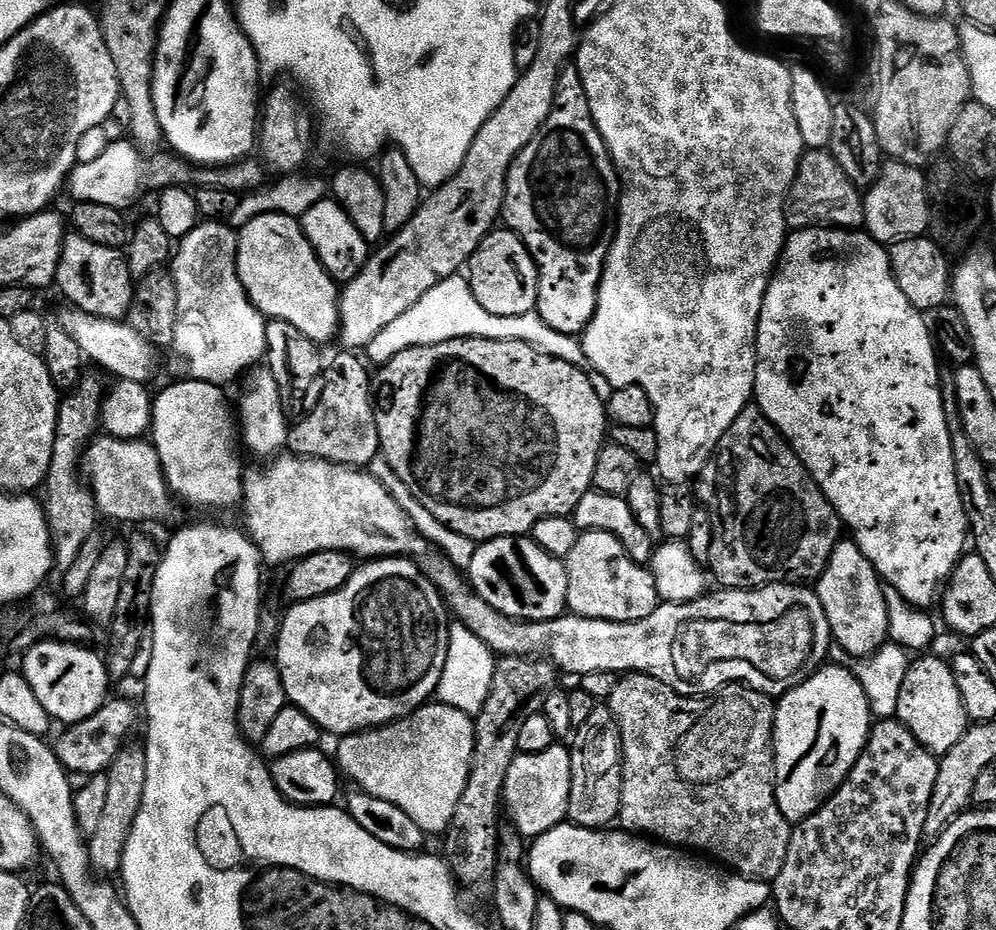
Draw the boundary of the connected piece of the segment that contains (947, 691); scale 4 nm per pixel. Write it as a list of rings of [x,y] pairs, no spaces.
[[[925,654],[921,660],[913,659],[909,672],[902,683],[902,690],[898,699],[898,708],[895,719],[907,726],[924,748],[928,748],[933,754],[949,752],[968,732],[970,721],[966,714],[966,706],[962,704],[962,694],[958,690],[958,682],[954,682],[951,663],[947,659],[931,654]]]

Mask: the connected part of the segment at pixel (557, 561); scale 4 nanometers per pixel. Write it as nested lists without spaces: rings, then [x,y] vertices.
[[[507,536],[506,538],[498,538],[497,540],[485,540],[477,548],[480,549],[473,554],[472,561],[468,564],[466,580],[470,585],[471,591],[479,596],[481,600],[487,602],[494,610],[498,610],[503,616],[508,616],[512,620],[527,620],[529,622],[534,620],[553,620],[565,615],[568,606],[568,569],[563,559],[550,555],[546,549],[540,548],[540,545],[528,536]]]

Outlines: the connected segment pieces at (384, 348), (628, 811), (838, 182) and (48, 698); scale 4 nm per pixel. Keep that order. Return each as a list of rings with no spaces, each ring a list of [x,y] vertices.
[[[460,274],[451,276],[449,280],[443,280],[441,284],[434,286],[434,290],[422,294],[422,298],[418,298],[418,302],[414,307],[406,310],[406,314],[402,314],[402,318],[396,319],[395,322],[390,322],[390,326],[386,326],[386,330],[382,330],[382,334],[378,334],[378,338],[374,338],[374,342],[368,344],[366,356],[369,356],[367,356],[367,359],[373,365],[379,366],[390,362],[390,358],[394,358],[399,352],[407,348],[417,348],[423,344],[461,340],[467,336],[482,338],[483,340],[517,340],[518,342],[526,342],[530,346],[534,346],[539,352],[545,352],[548,356],[570,362],[576,368],[584,368],[588,363],[581,341],[577,337],[567,336],[548,326],[539,312],[533,311],[514,317],[498,317],[484,310],[474,293],[469,291],[469,281]]]
[[[628,674],[617,679],[614,694],[608,697],[606,704],[611,708],[616,724],[620,728],[620,742],[624,750],[624,777],[622,790],[618,793],[618,824],[623,831],[643,834],[645,837],[655,838],[657,841],[681,850],[695,850],[697,853],[709,852],[713,856],[709,856],[713,861],[721,865],[729,864],[732,867],[729,869],[733,873],[749,876],[751,880],[774,882],[778,874],[782,874],[782,866],[788,857],[793,830],[793,825],[789,824],[788,819],[782,814],[776,797],[776,757],[772,755],[772,727],[776,717],[776,704],[773,697],[765,696],[763,692],[751,690],[737,692],[740,692],[737,696],[716,694],[711,698],[697,698],[680,696],[670,686],[658,682],[653,676]]]
[[[808,150],[800,159],[798,174],[788,191],[788,202],[784,206],[784,219],[788,221],[793,229],[801,228],[846,228],[856,230],[864,222],[864,196],[861,189],[850,178],[846,178],[846,170],[838,166],[838,162],[828,150]]]
[[[44,638],[27,649],[24,656],[22,675],[30,683],[39,704],[45,707],[53,721],[71,726],[92,717],[107,703],[110,696],[108,690],[112,688],[107,661],[88,649],[88,646]]]

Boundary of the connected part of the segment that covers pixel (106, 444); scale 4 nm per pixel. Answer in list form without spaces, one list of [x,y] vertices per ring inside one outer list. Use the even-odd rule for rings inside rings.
[[[104,434],[92,441],[88,445],[86,453],[86,476],[90,481],[92,489],[92,497],[96,499],[96,511],[101,517],[109,516],[112,520],[125,520],[128,524],[140,524],[143,520],[164,520],[172,512],[172,504],[174,505],[174,497],[168,490],[168,480],[164,476],[164,468],[160,465],[160,456],[156,452],[156,445],[149,442],[147,439],[141,438],[138,440],[119,440],[113,436]]]

